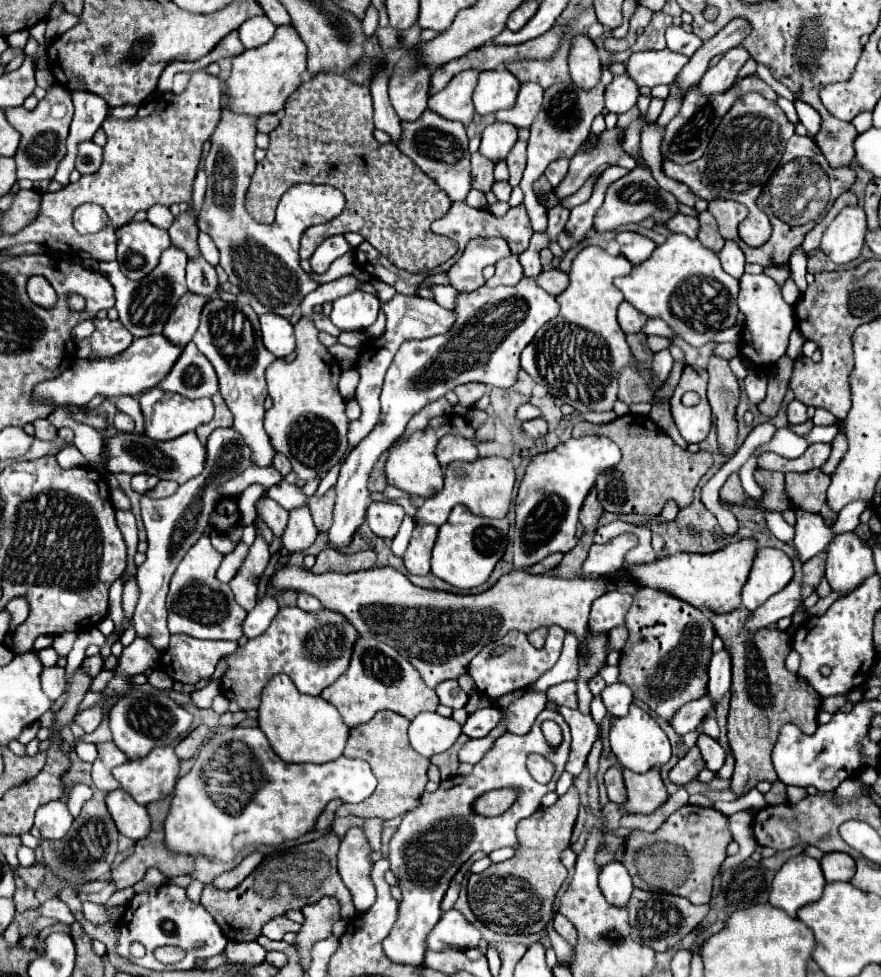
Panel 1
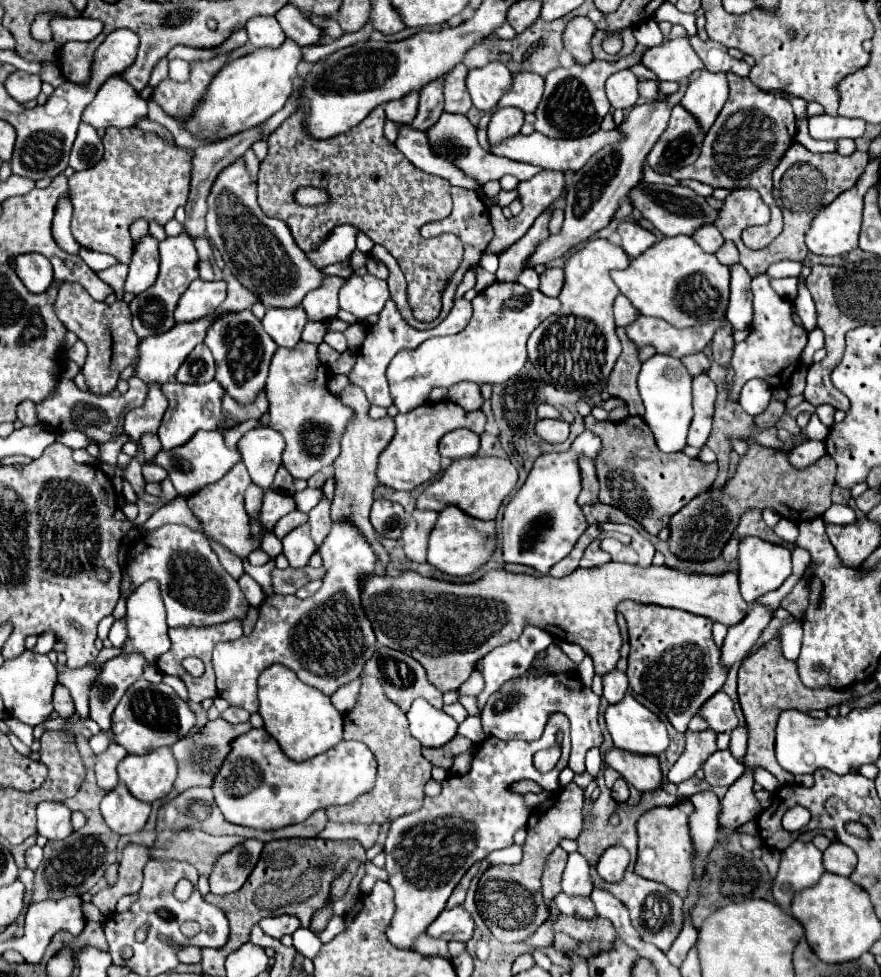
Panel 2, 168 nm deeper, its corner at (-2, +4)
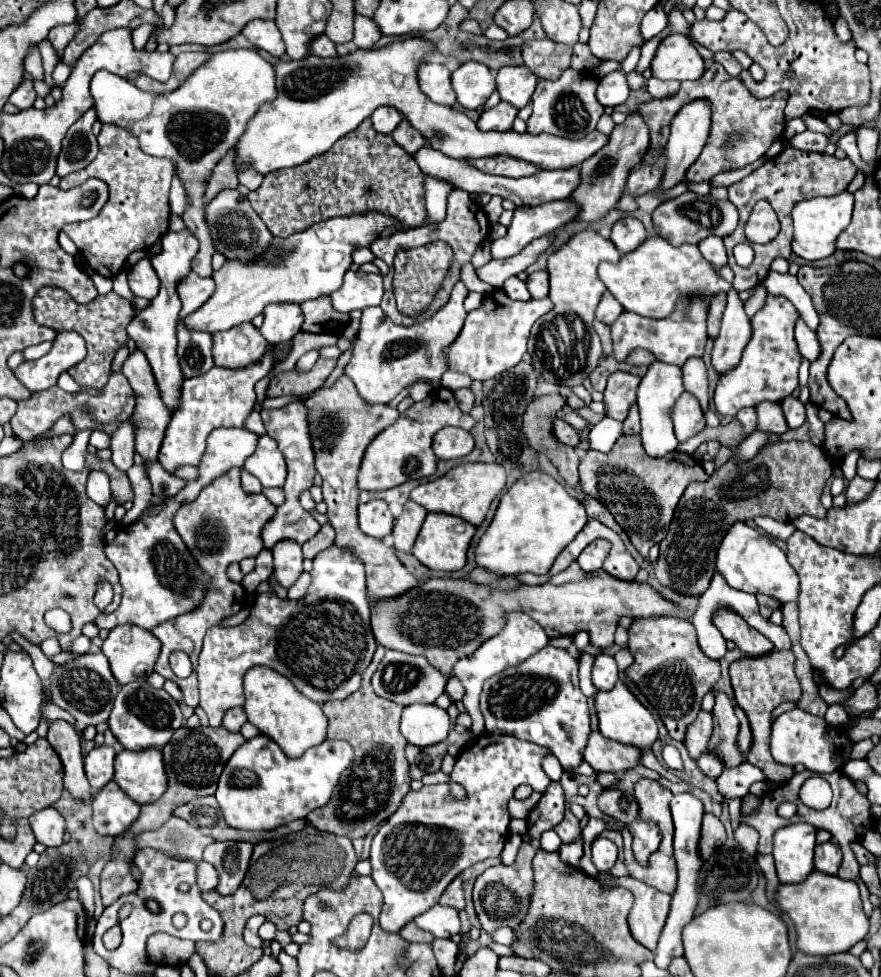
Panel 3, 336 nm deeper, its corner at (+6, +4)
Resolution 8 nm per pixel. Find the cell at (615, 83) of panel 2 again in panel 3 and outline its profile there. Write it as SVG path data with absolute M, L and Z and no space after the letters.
M609 72L599 80L597 100L603 106L619 106L627 100L627 96L629 96L629 86L623 72Z

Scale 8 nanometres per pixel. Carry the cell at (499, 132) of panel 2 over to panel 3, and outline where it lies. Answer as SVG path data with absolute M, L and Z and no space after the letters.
M499 102L497 106L483 110L481 118L477 120L477 126L483 132L487 132L487 130L511 130L515 116L517 116L517 108L513 104Z

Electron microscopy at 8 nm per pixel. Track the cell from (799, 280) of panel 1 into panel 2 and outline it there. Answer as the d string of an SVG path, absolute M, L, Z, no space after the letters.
M799 276L799 292L797 292L797 298L793 300L793 306L797 310L797 316L801 318L805 330L813 330L815 328L815 304L813 304L813 298L811 298L811 292L805 284L805 278Z

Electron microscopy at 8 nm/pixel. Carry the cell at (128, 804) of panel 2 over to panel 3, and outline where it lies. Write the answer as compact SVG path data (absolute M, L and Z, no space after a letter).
M109 782L93 798L93 826L103 836L123 834L137 820L141 806L115 782Z

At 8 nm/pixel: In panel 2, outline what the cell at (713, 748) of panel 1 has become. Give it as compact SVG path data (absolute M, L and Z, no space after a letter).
M729 750L713 752L705 760L703 770L705 770L705 782L709 782L711 786L731 786L739 778L739 774L745 772L743 764L735 760Z

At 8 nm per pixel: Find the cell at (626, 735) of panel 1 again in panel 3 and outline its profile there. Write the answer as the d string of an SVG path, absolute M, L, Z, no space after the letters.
M619 680L613 690L601 690L595 696L595 708L599 716L599 730L605 738L617 740L621 744L631 744L637 748L651 746L657 740L657 722L653 714L633 696L633 692L627 688L623 680Z

